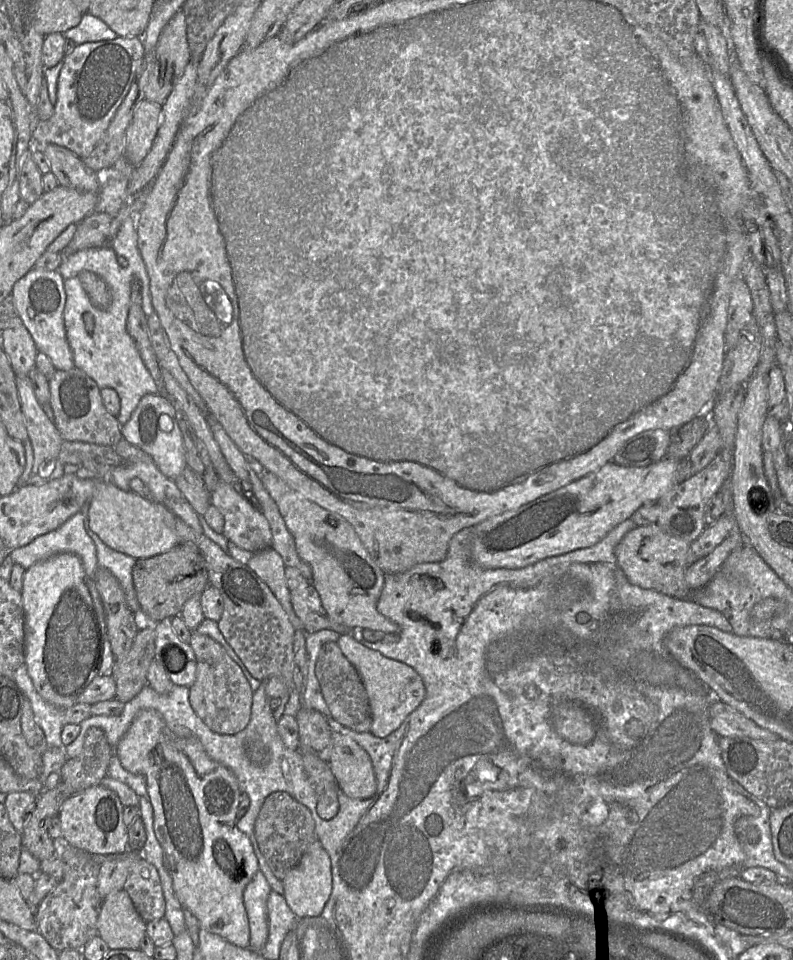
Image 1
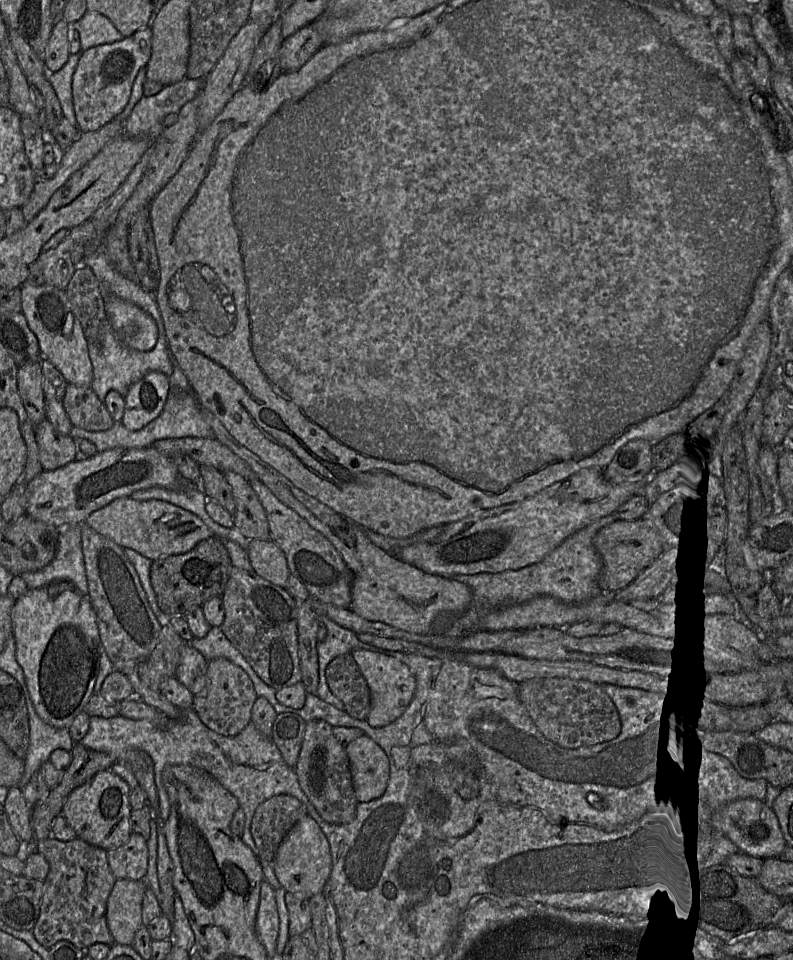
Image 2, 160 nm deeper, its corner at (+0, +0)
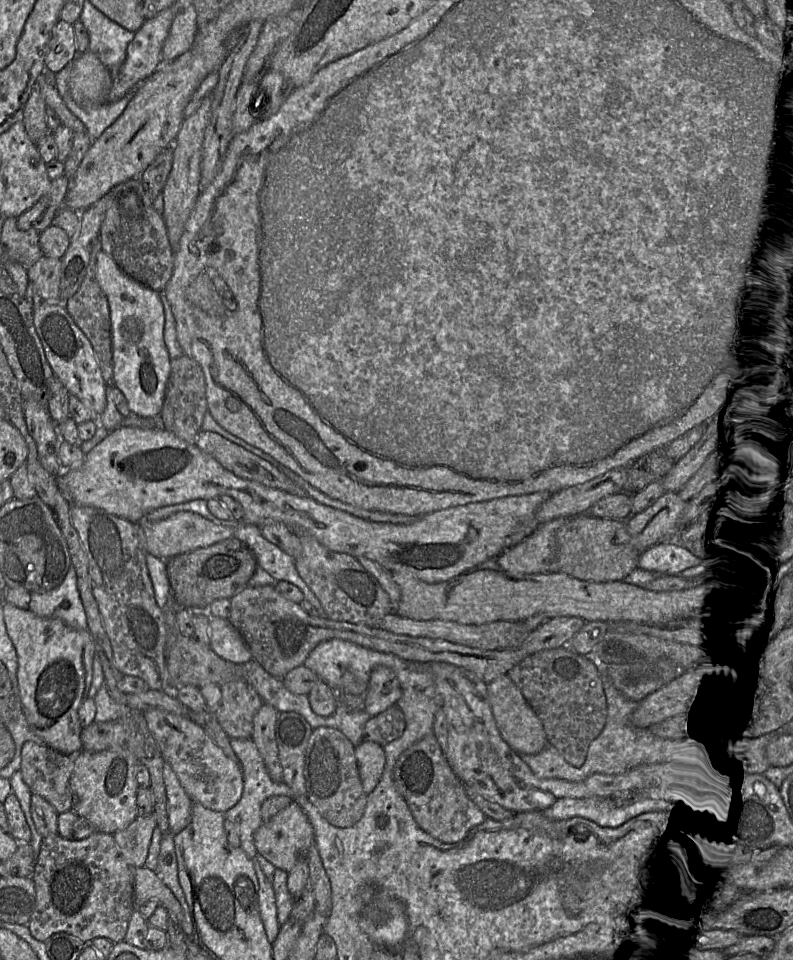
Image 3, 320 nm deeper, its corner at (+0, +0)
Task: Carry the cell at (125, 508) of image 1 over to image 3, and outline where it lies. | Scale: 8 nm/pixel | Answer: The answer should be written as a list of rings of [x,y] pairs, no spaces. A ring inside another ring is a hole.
[[[177,512],[165,520],[157,522],[144,519],[138,524],[145,537],[147,553],[163,560],[230,539],[234,534],[234,528],[217,525],[192,512]]]

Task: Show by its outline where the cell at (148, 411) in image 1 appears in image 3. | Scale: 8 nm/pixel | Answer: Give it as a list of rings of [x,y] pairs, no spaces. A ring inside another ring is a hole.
[[[102,250],[97,254],[97,281],[108,299],[110,308],[114,385],[126,397],[132,413],[146,418],[161,416],[173,360],[164,341],[165,313],[160,297],[163,292],[152,290],[126,275],[113,258]]]

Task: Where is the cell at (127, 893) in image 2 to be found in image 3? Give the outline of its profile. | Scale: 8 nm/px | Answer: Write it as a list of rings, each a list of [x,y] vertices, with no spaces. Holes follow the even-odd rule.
[[[137,868],[135,870],[134,904],[141,907],[150,900],[156,900],[168,911],[169,915],[178,915],[182,908],[173,893],[152,870]]]

